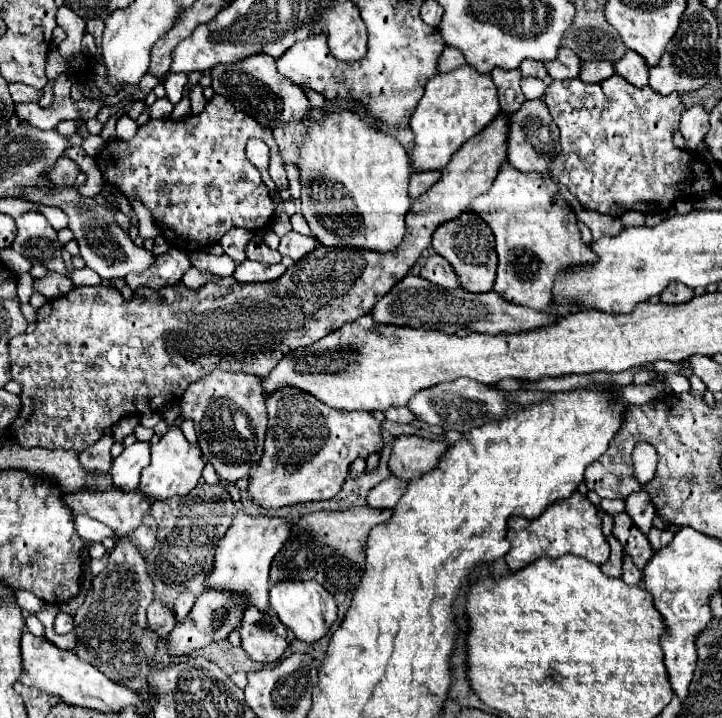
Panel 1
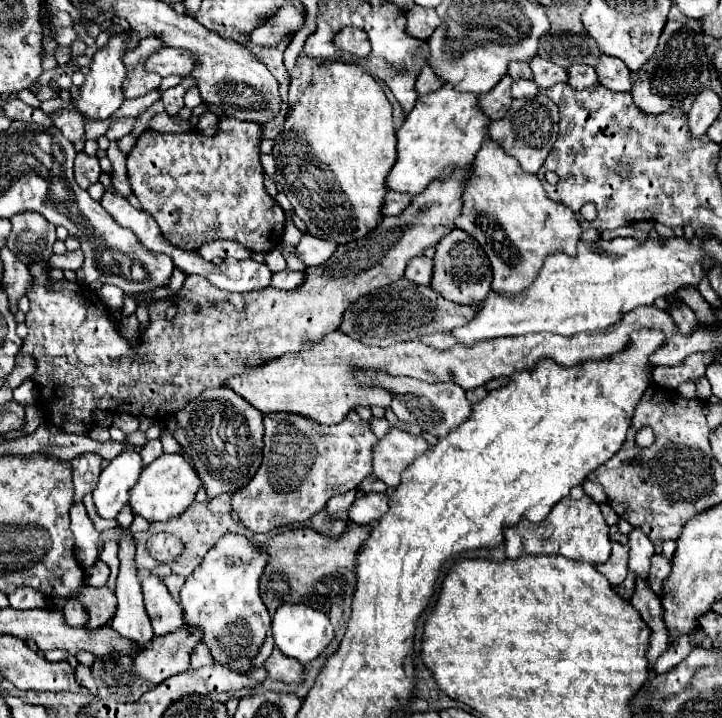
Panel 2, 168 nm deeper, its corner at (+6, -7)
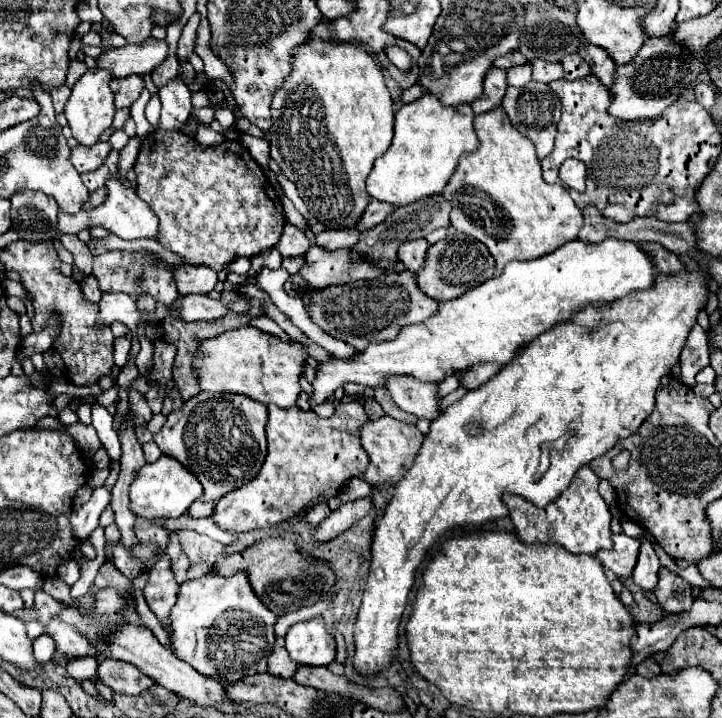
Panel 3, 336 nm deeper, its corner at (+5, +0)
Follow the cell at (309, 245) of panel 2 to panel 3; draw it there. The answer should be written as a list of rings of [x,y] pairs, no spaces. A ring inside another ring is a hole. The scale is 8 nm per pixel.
[[[327,230],[317,234],[317,244],[327,250],[351,248],[359,242],[359,230]]]

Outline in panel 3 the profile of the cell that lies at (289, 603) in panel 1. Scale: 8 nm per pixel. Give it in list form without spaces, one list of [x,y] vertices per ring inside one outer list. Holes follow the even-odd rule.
[[[313,618],[307,622],[293,624],[285,636],[285,642],[289,656],[301,666],[331,666],[335,662],[335,640],[327,632],[323,618]]]

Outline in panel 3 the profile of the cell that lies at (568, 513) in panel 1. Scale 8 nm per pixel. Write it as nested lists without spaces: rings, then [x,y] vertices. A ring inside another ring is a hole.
[[[581,466],[569,484],[569,488],[555,498],[555,502],[545,508],[533,506],[529,500],[505,494],[503,502],[509,508],[509,516],[515,524],[515,532],[523,542],[543,542],[543,544],[561,544],[571,554],[597,554],[603,548],[612,548],[612,532],[610,530],[611,513],[605,500],[597,492],[599,478],[591,472],[589,466]]]

